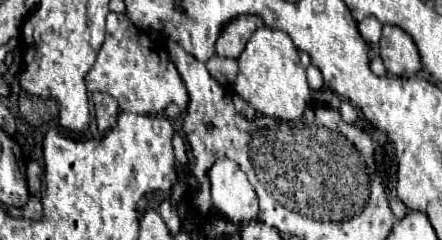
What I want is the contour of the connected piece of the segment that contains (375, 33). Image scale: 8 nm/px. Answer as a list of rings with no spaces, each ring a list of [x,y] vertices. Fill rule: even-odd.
[[[371,17],[363,19],[359,23],[359,33],[361,37],[367,41],[367,43],[379,43],[379,37],[381,37],[381,23],[379,21],[373,21]]]

